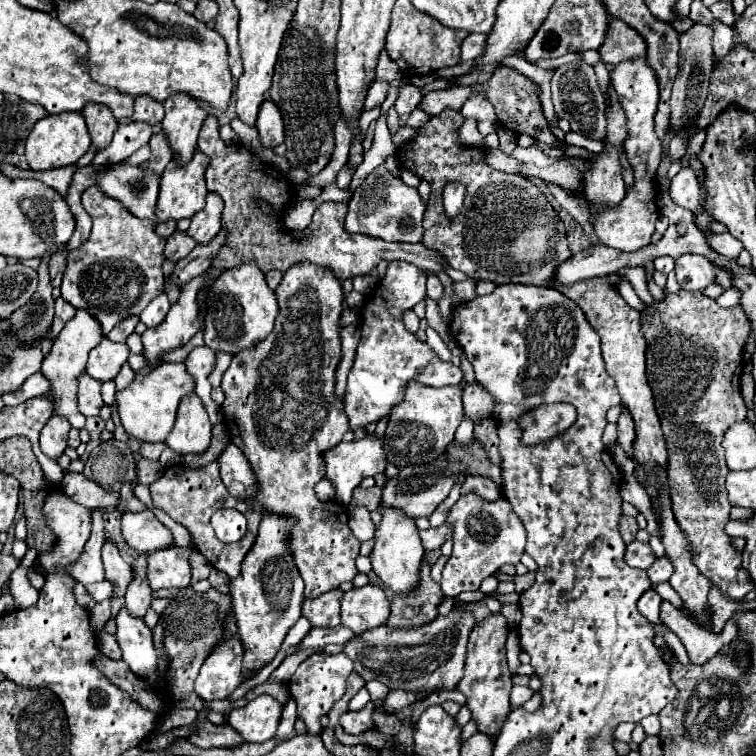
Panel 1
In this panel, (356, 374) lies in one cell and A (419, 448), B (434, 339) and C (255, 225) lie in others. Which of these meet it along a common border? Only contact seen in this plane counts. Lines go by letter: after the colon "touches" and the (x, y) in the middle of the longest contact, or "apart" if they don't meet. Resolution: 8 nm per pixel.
A: touches (421, 384)
B: touches (436, 352)
C: touches (410, 263)

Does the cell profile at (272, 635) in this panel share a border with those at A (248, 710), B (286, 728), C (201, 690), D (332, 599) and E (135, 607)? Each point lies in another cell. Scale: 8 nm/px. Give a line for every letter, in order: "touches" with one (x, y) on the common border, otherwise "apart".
A: apart
B: apart
C: touches (243, 654)
D: touches (301, 605)
E: apart

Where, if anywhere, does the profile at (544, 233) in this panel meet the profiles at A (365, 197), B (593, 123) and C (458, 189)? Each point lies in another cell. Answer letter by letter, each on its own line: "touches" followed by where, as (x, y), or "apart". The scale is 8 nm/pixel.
A: touches (422, 223)
B: apart
C: touches (463, 201)

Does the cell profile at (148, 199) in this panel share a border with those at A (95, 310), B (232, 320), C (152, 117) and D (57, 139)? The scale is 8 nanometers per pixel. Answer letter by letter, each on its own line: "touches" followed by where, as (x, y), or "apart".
A: touches (130, 212)
B: apart
C: apart
D: apart

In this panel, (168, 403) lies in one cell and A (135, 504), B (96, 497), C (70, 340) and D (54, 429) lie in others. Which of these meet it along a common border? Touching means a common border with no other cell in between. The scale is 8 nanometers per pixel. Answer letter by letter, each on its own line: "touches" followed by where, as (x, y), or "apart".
A: apart
B: apart
C: apart
D: apart

